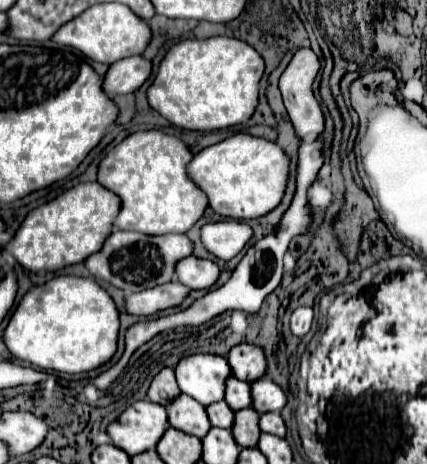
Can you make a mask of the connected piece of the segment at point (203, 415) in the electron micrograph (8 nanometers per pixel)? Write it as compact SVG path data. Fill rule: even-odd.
M180 395L174 401L174 405L170 403L166 409L170 411L170 425L180 431L188 431L190 435L204 437L212 429L206 407L196 399L192 399L190 395Z

